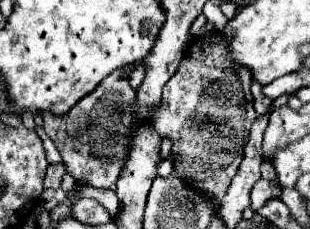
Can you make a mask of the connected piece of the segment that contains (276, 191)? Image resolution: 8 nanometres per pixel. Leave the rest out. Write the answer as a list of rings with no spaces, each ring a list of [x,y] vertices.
[[[259,179],[253,185],[253,189],[251,189],[251,209],[259,209],[259,207],[263,207],[267,203],[267,199],[279,197],[279,195],[281,195],[281,189],[279,187],[271,185],[265,179]]]

